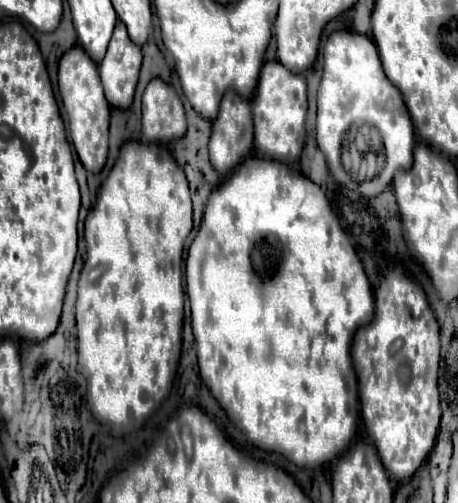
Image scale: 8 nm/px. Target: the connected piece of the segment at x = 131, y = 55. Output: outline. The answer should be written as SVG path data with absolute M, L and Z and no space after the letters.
M117 21L105 59L99 63L99 75L105 97L111 107L127 109L133 101L141 69L141 47L135 45L121 21Z

